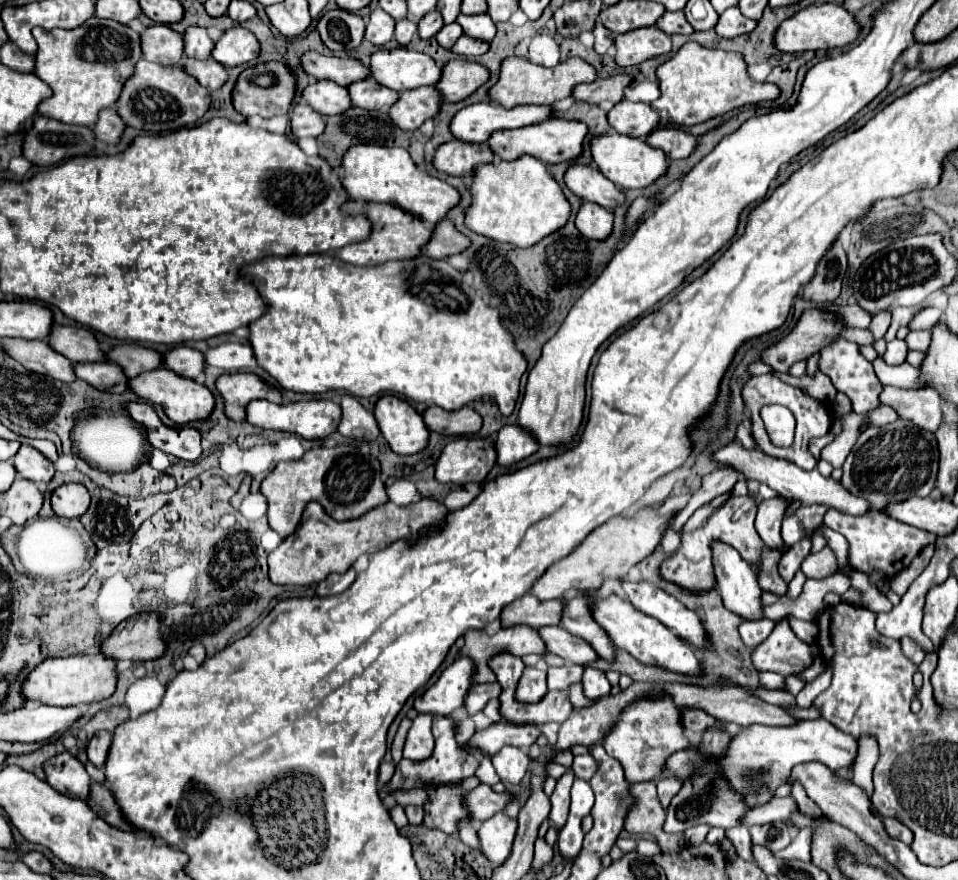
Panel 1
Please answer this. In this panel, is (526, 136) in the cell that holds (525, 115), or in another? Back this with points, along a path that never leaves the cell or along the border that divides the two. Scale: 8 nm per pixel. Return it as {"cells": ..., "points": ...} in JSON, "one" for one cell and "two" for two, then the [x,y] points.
{"cells":"two","points":[[488,142],[488,140],[491,138],[491,135],[495,133],[495,131],[528,127],[531,125],[544,123],[545,121],[554,119],[556,116]]}

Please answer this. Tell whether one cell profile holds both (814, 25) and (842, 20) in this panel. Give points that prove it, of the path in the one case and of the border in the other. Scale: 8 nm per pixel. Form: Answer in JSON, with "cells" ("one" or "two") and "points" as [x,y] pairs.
{"cells":"one","points":[[828,21]]}

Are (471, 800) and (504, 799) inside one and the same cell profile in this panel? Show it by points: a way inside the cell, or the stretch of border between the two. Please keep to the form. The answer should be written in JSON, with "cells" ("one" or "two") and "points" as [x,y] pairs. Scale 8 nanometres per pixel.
{"cells":"one","points":[[472,804],[493,807]]}

